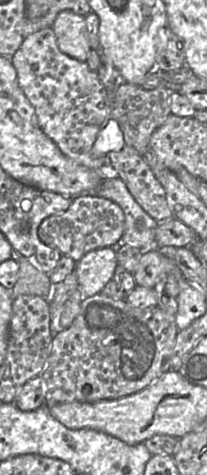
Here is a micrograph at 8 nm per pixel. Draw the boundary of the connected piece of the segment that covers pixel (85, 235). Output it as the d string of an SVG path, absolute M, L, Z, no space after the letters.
M83 194L74 197L65 212L44 219L38 228L38 236L46 245L78 262L90 251L116 245L124 228L125 215L118 204L94 194Z

